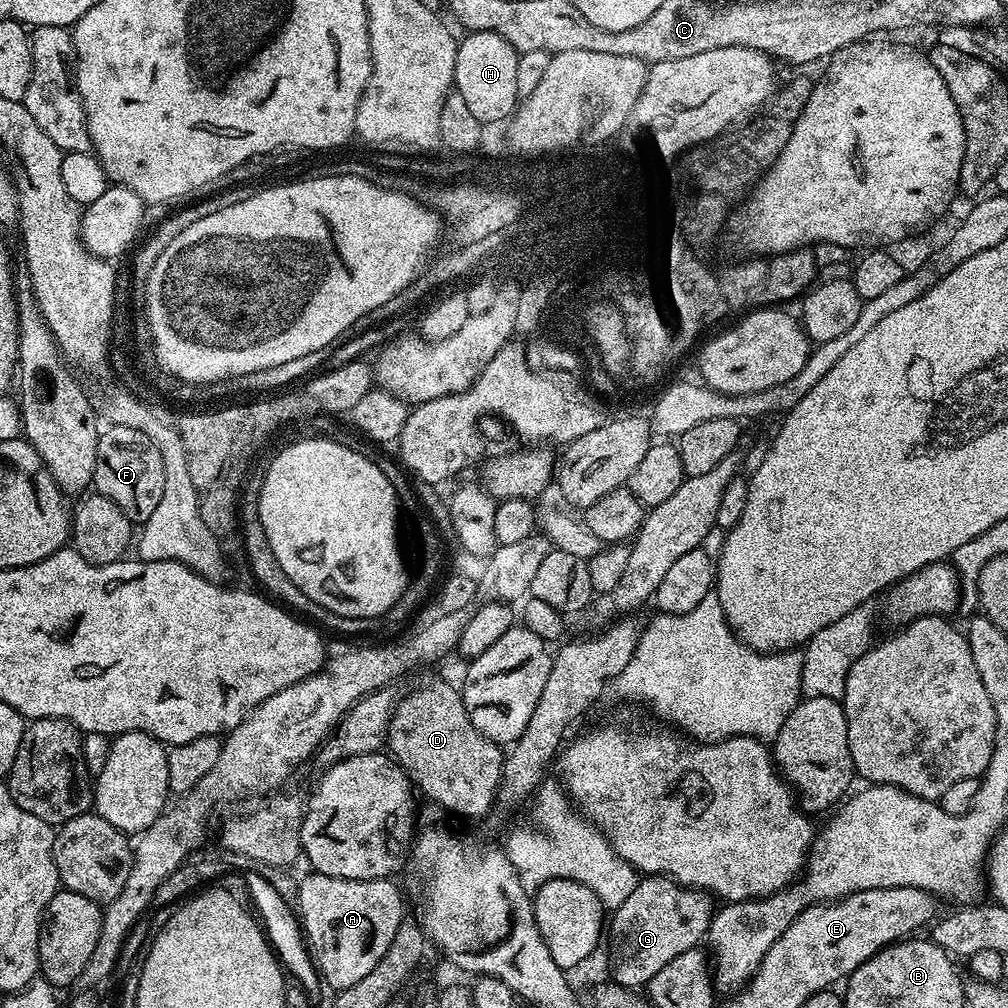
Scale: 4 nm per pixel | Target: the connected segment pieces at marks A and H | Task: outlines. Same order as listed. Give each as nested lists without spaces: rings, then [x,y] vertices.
[[[313,871],[300,884],[300,908],[298,920],[306,937],[306,947],[312,957],[312,963],[323,983],[332,990],[349,988],[354,982],[362,982],[378,962],[382,962],[382,954],[390,950],[390,942],[394,942],[394,934],[398,934],[398,926],[404,923],[404,900],[400,892],[391,883],[391,879],[382,880],[343,880],[333,876],[323,876]]]
[[[469,32],[461,39],[456,46],[456,65],[454,66],[454,91],[462,94],[462,99],[466,101],[466,106],[472,113],[474,118],[478,118],[481,125],[496,124],[507,121],[515,112],[518,101],[521,99],[518,94],[517,75],[518,75],[518,58],[520,53],[514,50],[514,46],[510,46],[510,42],[506,42],[506,38],[502,38],[493,32]]]

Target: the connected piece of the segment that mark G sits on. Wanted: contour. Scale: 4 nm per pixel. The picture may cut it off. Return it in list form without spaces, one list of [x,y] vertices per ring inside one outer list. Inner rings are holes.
[[[645,875],[643,879],[637,883],[634,894],[630,894],[630,898],[626,898],[626,902],[622,902],[622,906],[618,906],[610,916],[610,932],[612,928],[612,976],[611,979],[615,983],[620,984],[623,988],[640,990],[647,985],[650,978],[654,978],[654,974],[658,974],[658,970],[662,970],[662,966],[666,966],[666,962],[674,962],[674,958],[678,958],[678,954],[686,954],[686,950],[697,947],[708,935],[708,925],[712,923],[714,915],[713,897],[709,893],[698,888],[686,888],[683,884],[676,883],[675,880],[667,876],[650,876]]]

